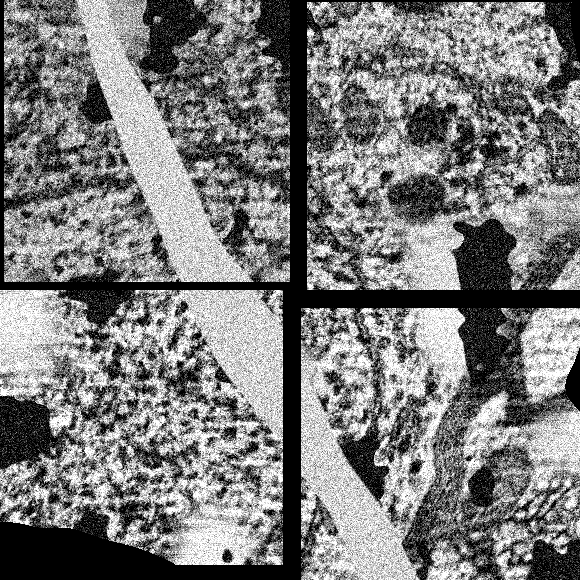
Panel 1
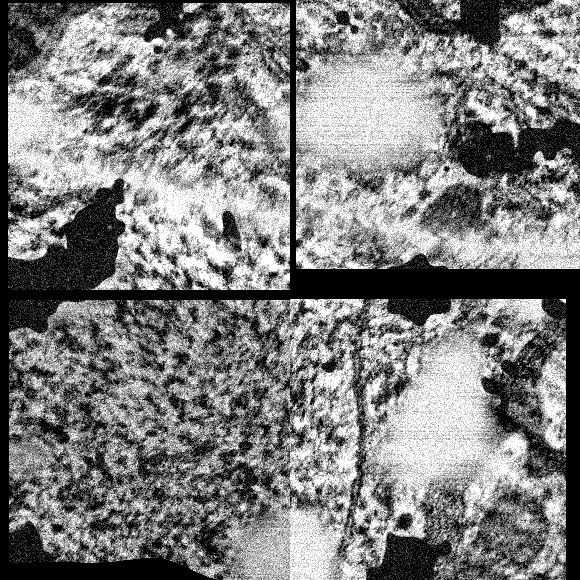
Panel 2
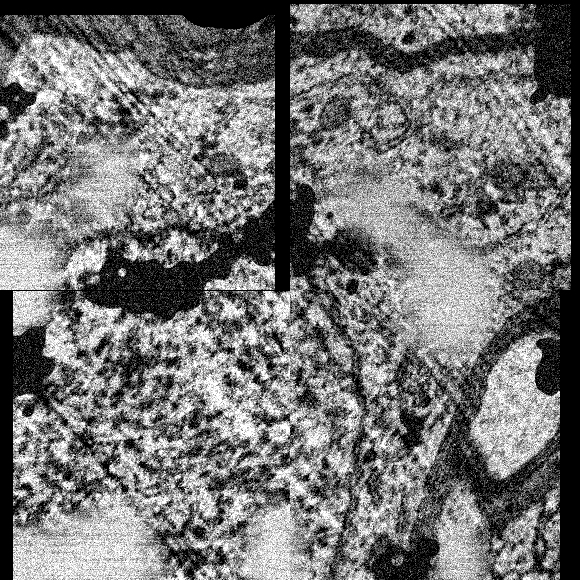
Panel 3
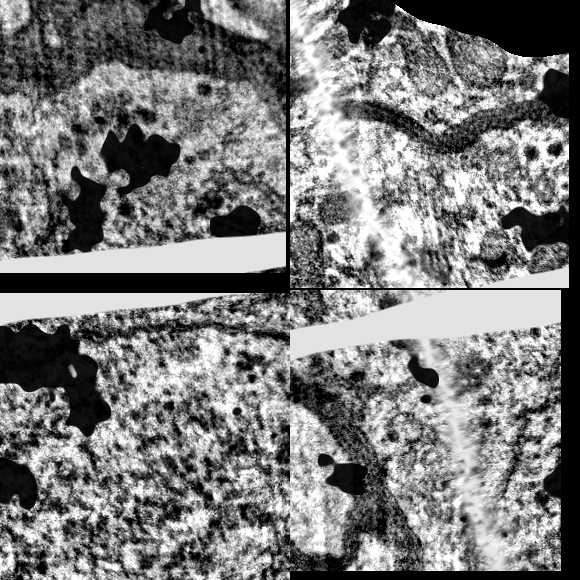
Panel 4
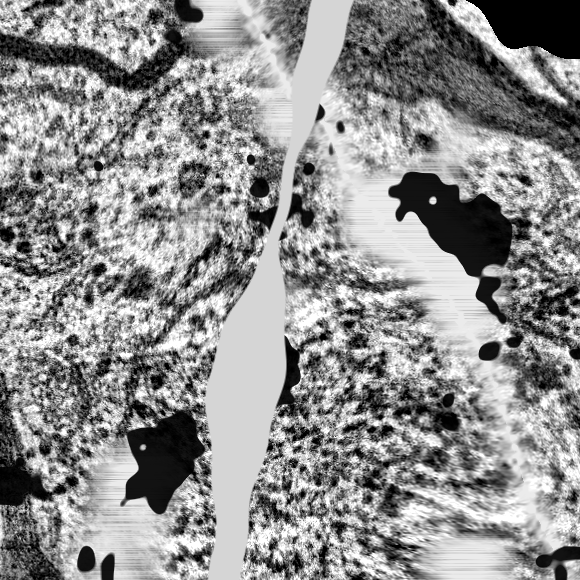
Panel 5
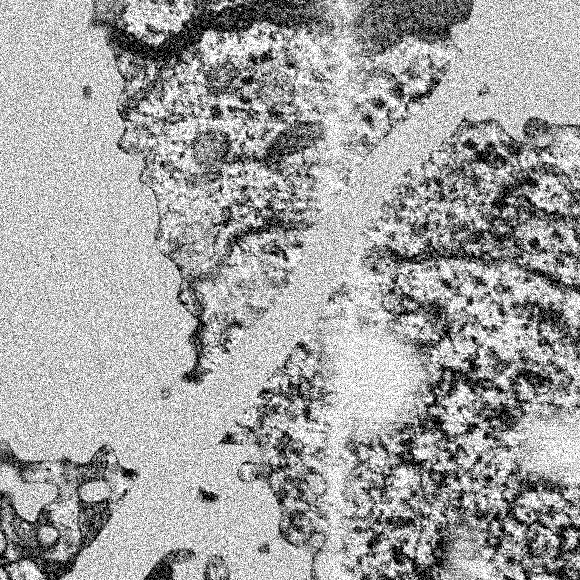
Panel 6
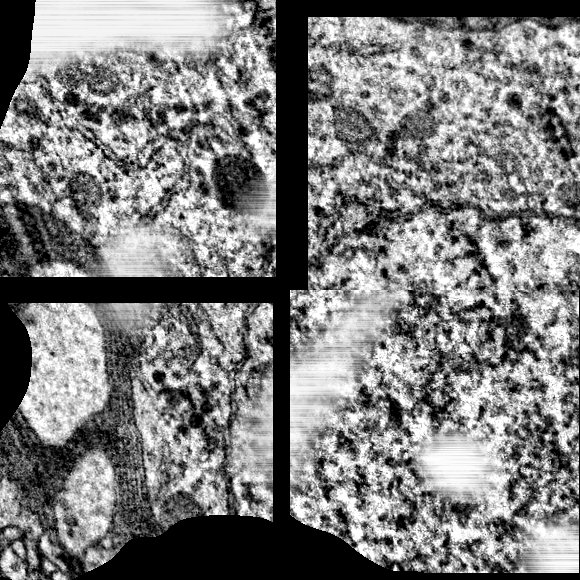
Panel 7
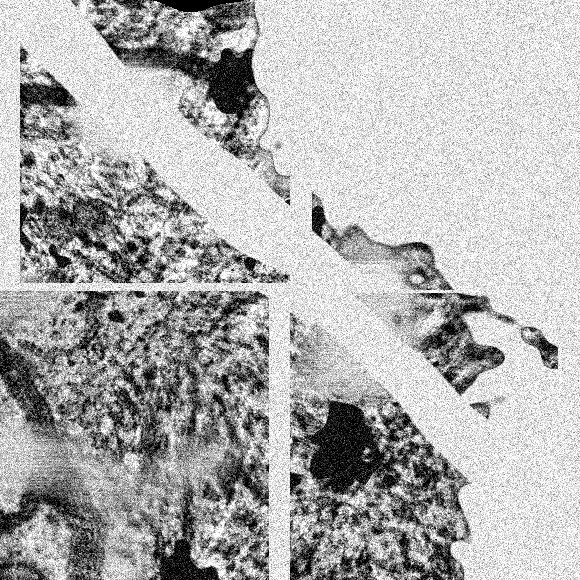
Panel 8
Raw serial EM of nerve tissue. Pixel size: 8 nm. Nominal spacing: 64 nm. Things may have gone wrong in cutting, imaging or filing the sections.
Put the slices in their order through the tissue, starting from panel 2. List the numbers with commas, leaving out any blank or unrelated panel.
2, 1, 4, 8, 6, 5, 3, 7

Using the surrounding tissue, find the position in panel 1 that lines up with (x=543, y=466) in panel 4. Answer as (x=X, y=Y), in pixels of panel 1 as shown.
(x=326, y=319)

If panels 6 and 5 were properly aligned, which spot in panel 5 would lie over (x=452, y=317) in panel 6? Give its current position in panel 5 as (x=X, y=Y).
(x=417, y=341)

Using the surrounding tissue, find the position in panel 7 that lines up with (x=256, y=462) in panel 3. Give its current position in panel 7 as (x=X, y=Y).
(x=367, y=412)

